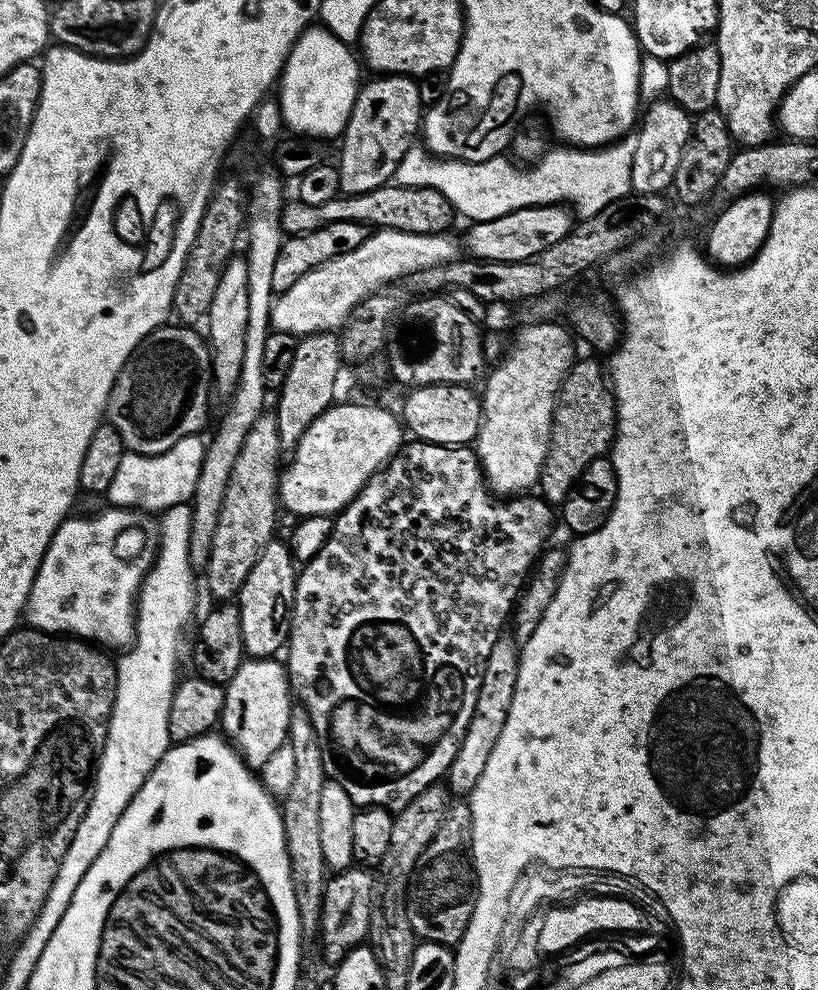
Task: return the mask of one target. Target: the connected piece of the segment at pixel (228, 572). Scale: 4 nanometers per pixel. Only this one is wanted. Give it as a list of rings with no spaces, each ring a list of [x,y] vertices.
[[[261,414],[254,426],[250,426],[226,482],[226,494],[220,507],[218,526],[214,530],[212,549],[206,565],[208,592],[216,599],[213,601],[228,602],[231,596],[232,599],[239,597],[242,582],[246,582],[246,574],[254,570],[254,562],[258,562],[262,550],[274,538],[275,532],[272,531],[276,528],[278,475],[282,470],[280,455],[282,449],[276,417]]]

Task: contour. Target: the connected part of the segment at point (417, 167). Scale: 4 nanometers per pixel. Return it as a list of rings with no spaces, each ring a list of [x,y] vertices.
[[[630,140],[617,141],[615,144],[607,145],[602,149],[581,149],[575,146],[556,146],[560,148],[556,148],[554,150],[552,150],[552,148],[547,149],[544,155],[541,157],[541,160],[531,167],[533,168],[533,170],[526,172],[524,170],[516,168],[518,166],[509,157],[506,157],[502,154],[496,156],[494,159],[483,160],[480,163],[470,163],[468,160],[453,160],[451,158],[433,157],[431,153],[428,153],[427,147],[425,145],[417,142],[415,144],[412,144],[410,150],[408,150],[405,157],[402,158],[402,162],[399,163],[394,180],[397,185],[408,187],[428,187],[442,193],[442,195],[449,199],[454,209],[461,210],[461,208],[464,208],[465,214],[470,218],[469,221],[475,223],[480,223],[482,221],[492,221],[498,217],[502,217],[508,213],[512,213],[514,210],[526,209],[534,205],[552,204],[569,204],[571,206],[571,209],[573,210],[573,213],[579,219],[583,220],[590,217],[596,217],[598,213],[602,212],[602,210],[608,208],[614,203],[623,201],[626,197],[629,197],[631,195],[633,174],[633,146],[634,142]]]

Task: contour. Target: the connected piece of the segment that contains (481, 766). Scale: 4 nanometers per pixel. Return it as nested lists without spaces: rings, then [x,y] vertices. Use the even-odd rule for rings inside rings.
[[[500,635],[490,650],[490,658],[486,658],[482,686],[478,686],[478,702],[474,702],[474,714],[470,714],[470,726],[466,726],[466,734],[458,746],[458,754],[454,754],[454,762],[446,773],[448,790],[453,797],[467,797],[474,790],[478,778],[482,778],[482,770],[486,770],[490,750],[494,750],[494,742],[498,742],[498,737],[502,735],[502,726],[506,726],[510,702],[514,702],[519,665],[520,648],[517,643],[511,635]]]

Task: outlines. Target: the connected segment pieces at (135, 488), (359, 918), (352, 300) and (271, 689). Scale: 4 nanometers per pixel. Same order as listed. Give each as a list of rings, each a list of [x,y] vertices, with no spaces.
[[[187,435],[160,455],[146,456],[127,451],[118,464],[108,491],[108,502],[117,508],[135,508],[160,514],[170,507],[187,503],[196,493],[198,474],[204,461],[205,441],[201,435]]]
[[[353,866],[333,875],[324,885],[324,901],[320,907],[318,945],[330,966],[340,965],[352,951],[368,939],[370,914],[374,899],[374,876],[367,867]]]
[[[386,228],[373,231],[354,250],[336,256],[330,262],[308,272],[290,290],[279,293],[272,302],[271,327],[303,338],[311,332],[336,332],[352,319],[352,311],[371,293],[381,291],[391,280],[403,281],[418,270],[449,264],[457,259],[456,244],[451,235],[404,233]]]
[[[276,658],[245,659],[244,664],[238,666],[238,674],[234,674],[224,690],[224,709],[220,715],[219,727],[228,743],[240,753],[241,760],[253,770],[263,769],[264,764],[270,762],[270,758],[288,738],[288,727],[294,711],[294,693],[288,683],[287,667],[278,661]]]

